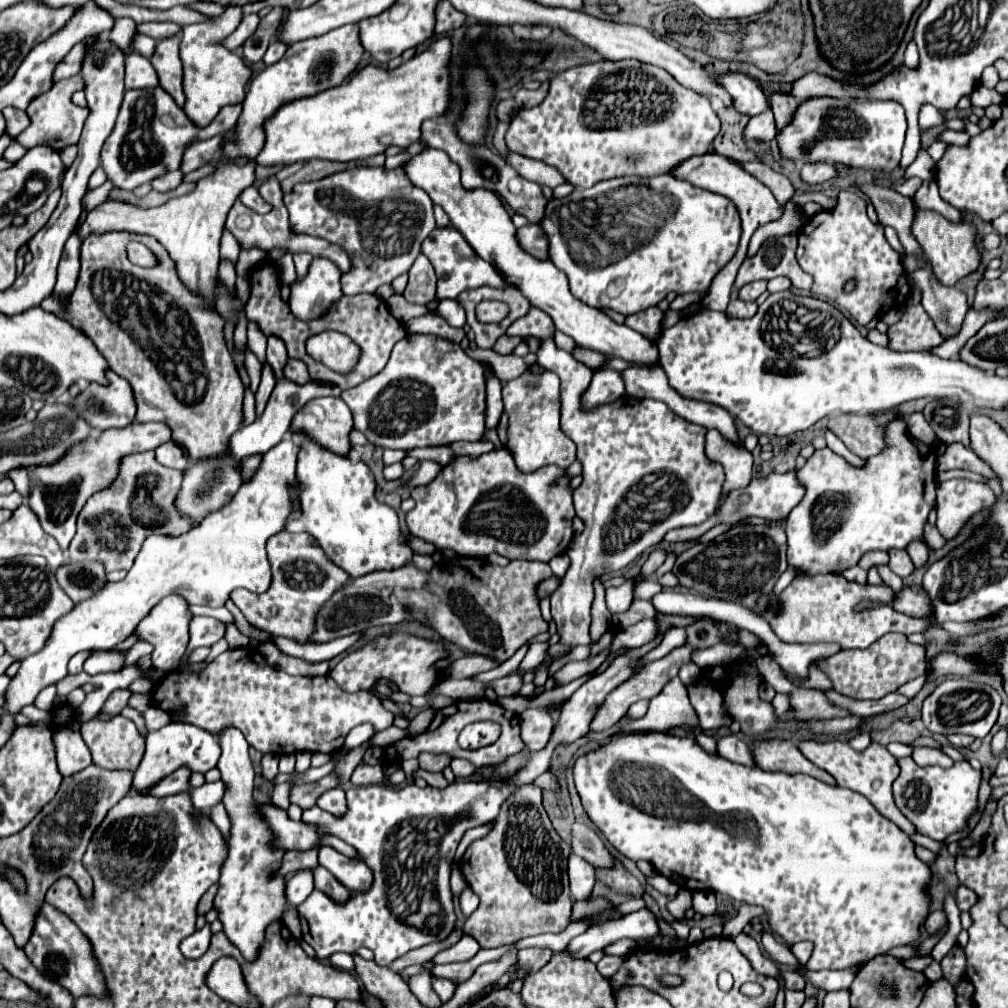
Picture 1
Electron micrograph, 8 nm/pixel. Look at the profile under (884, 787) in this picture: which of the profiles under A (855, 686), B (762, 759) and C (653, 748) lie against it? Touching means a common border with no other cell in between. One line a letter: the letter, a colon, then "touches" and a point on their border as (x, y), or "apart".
A: apart
B: touches (816, 765)
C: touches (874, 807)

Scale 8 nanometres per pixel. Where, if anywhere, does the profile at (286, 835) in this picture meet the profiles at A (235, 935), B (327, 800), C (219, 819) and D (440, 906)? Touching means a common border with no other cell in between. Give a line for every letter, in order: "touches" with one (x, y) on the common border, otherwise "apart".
A: touches (271, 828)
B: apart
C: apart
D: touches (312, 825)

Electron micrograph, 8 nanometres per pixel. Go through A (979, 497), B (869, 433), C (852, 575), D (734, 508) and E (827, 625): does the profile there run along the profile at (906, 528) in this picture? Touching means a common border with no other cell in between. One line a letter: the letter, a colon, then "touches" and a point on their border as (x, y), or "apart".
A: touches (935, 492)
B: touches (884, 438)
C: touches (849, 567)
D: touches (801, 495)
E: touches (820, 573)

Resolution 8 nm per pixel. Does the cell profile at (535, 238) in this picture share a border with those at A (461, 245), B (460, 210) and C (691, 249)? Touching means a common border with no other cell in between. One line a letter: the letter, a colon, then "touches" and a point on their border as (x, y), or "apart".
A: apart
B: touches (526, 250)
C: touches (547, 238)

